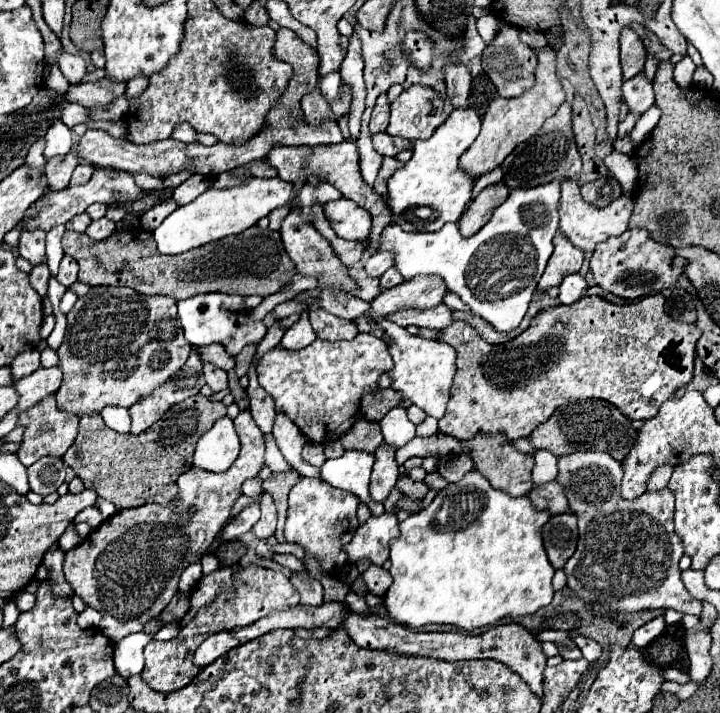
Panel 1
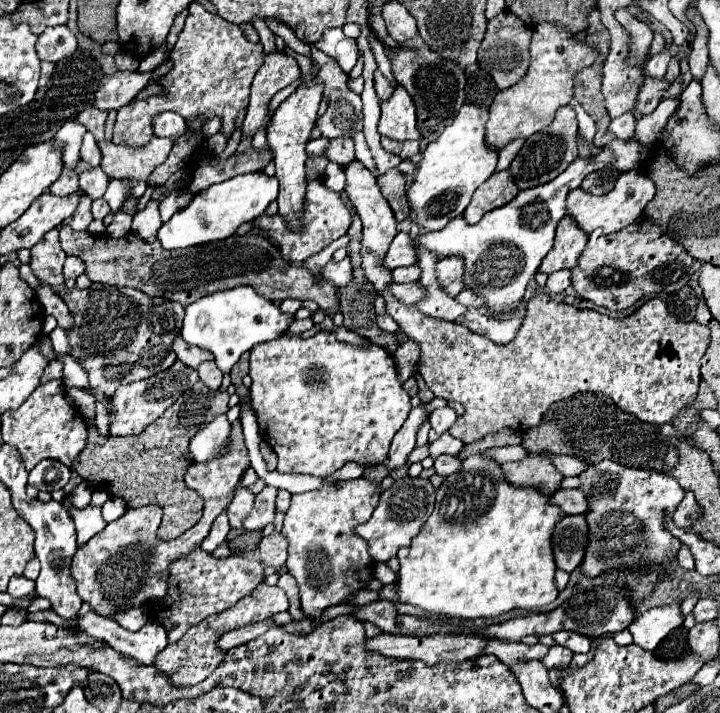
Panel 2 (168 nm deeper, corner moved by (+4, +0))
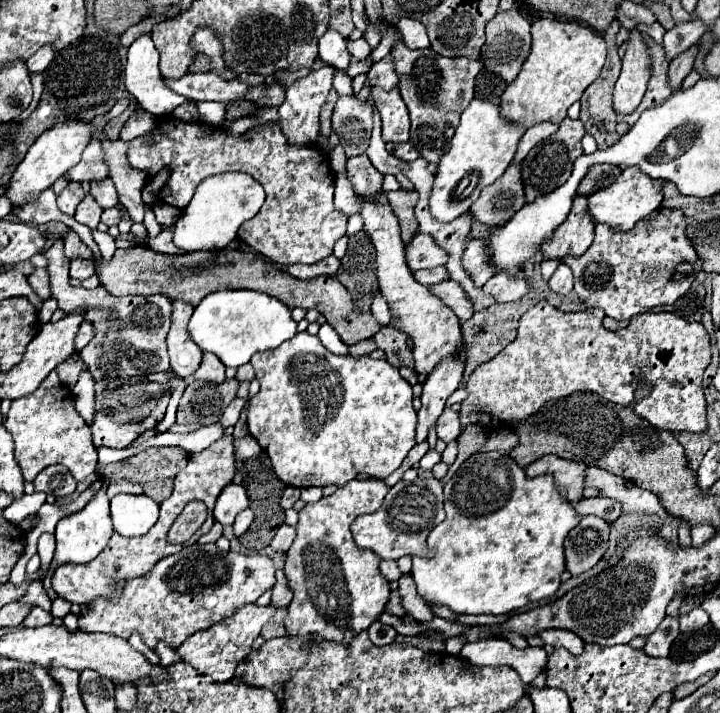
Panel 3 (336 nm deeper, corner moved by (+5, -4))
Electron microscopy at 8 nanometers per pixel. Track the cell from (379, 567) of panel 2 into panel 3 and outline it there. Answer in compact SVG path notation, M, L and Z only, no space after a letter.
M380 561L380 573L382 573L388 581L398 581L400 575L402 575L396 561Z

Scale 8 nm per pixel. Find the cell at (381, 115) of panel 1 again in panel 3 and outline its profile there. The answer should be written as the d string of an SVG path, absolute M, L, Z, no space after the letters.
M386 55L382 61L374 63L372 69L368 71L368 83L382 87L382 89L392 89L396 83L400 81L400 77L396 77L396 69L392 65L392 55Z

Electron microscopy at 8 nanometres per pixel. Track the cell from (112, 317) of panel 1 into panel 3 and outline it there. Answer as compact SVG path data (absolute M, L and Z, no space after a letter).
M56 241L46 253L48 257L48 275L52 285L52 297L58 299L58 307L64 313L70 313L78 307L86 307L86 319L92 321L96 335L94 339L80 351L82 361L88 365L94 381L100 379L118 379L118 377L136 377L158 371L168 371L168 351L166 351L166 335L170 329L170 311L172 303L164 295L150 297L116 297L110 295L102 285L96 291L88 291L84 287L72 287L68 283L68 265L70 259L64 255L62 241Z

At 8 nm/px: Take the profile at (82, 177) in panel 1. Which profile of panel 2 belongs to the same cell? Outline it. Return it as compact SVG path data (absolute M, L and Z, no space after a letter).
M93 167L93 169L85 169L79 173L79 187L85 195L89 195L91 199L99 199L103 197L105 189L107 189L109 177L103 173L101 167Z

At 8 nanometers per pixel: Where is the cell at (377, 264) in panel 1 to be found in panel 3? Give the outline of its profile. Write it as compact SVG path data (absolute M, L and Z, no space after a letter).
M418 233L412 243L406 247L406 261L412 271L418 269L432 269L438 265L448 263L448 253L436 245L434 237Z

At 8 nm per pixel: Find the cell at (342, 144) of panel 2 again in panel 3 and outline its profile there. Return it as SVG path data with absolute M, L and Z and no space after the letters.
M366 155L348 159L346 167L348 167L348 177L358 195L370 195L370 201L376 201L376 197L380 197L384 193L382 191L384 175L376 173L374 165L370 163L370 159Z

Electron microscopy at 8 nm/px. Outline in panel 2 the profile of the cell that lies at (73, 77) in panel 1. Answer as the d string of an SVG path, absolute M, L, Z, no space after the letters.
M65 25L45 29L37 41L39 59L53 61L53 63L69 57L69 53L73 53L73 49L77 49L77 39Z

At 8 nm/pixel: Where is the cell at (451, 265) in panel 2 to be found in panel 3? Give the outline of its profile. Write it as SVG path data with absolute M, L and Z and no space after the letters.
M472 239L468 243L462 261L478 287L482 287L490 277L494 277L498 273L496 265L492 265L488 245L482 239Z

